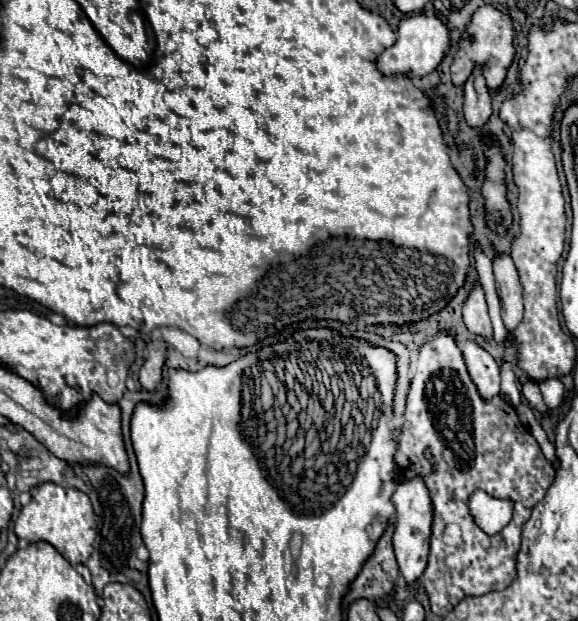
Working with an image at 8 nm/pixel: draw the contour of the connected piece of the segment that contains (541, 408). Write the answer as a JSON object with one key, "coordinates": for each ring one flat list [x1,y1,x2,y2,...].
{"coordinates":[[531,381,531,383,525,383,523,385,523,397,529,401,529,405,533,407,533,409,537,409,539,413,549,413,549,407,545,405,545,401,543,401,543,397,541,397,541,391,539,391,539,385,535,383,535,381]]}

